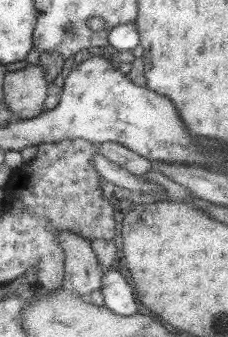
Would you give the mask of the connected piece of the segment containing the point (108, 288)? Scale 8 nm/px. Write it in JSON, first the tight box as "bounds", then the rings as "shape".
{"bounds":[101,270,137,317],"shape":[[[107,270],[101,277],[103,306],[118,316],[129,317],[137,312],[133,289],[123,279],[118,270]]]}

